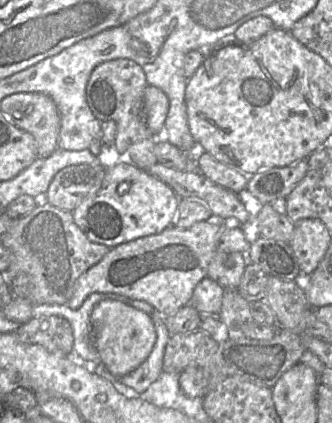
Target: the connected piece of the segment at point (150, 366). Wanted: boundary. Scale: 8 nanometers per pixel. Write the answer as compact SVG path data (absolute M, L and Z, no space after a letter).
M158 313L151 314L156 341L148 357L132 372L118 377L124 385L140 393L145 391L162 372L163 356L170 333L166 327L164 317Z

